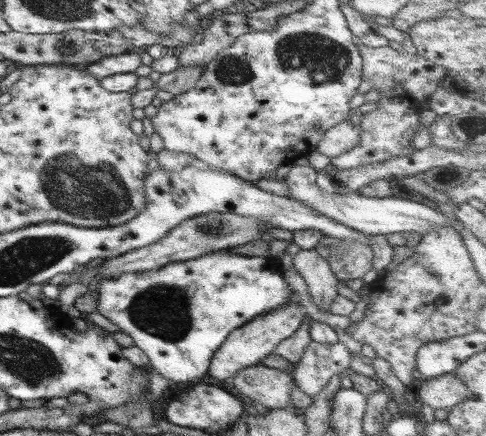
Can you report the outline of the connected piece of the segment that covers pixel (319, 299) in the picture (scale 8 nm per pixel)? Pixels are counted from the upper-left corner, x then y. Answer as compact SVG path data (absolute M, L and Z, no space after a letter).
M299 250L292 256L293 268L303 278L313 304L321 311L328 312L337 295L337 284L329 265L317 252Z

